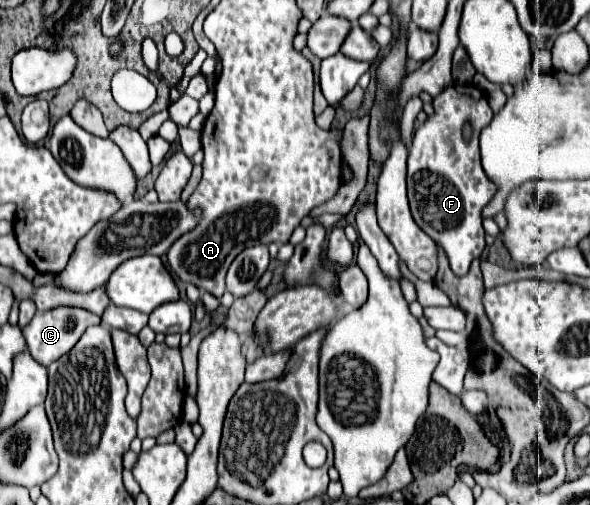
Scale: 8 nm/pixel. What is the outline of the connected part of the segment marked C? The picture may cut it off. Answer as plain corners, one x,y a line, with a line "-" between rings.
59,307
59,309
51,309
47,313
37,313
31,319
31,323
25,327
27,347
29,347
31,355
35,357
35,361
39,361
41,365
47,367
53,361
57,361
61,355
71,351
89,325
99,325
99,323
101,323
99,315
85,311
85,309
75,309
75,307

